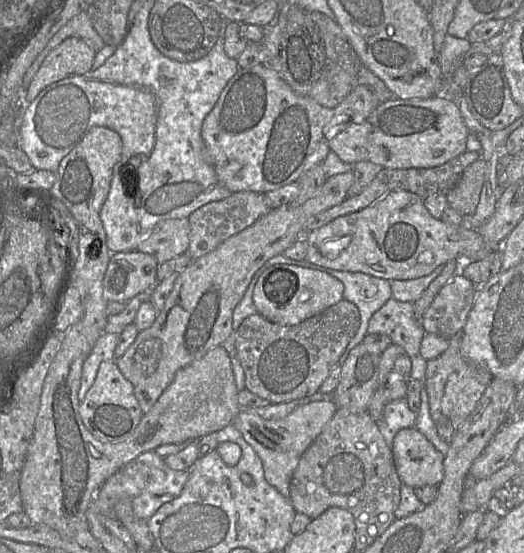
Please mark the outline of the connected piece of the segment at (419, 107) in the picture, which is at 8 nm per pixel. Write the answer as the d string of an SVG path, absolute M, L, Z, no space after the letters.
M444 94L427 99L392 98L381 102L362 123L350 124L328 140L329 149L345 163L356 164L370 161L387 169L431 168L442 165L466 151L469 135L459 109Z

